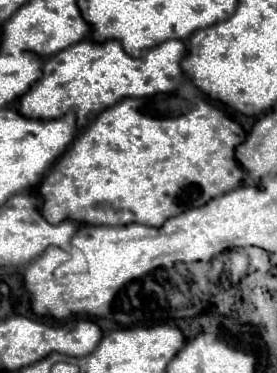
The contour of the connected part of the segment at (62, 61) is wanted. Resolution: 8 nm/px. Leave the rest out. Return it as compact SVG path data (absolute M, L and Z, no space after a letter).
M82 40L44 60L42 76L18 98L18 112L34 120L54 120L72 112L76 126L86 128L106 106L122 98L142 98L174 90L182 80L180 58L184 52L184 42L170 40L150 48L142 58L130 58L116 40L104 44Z

